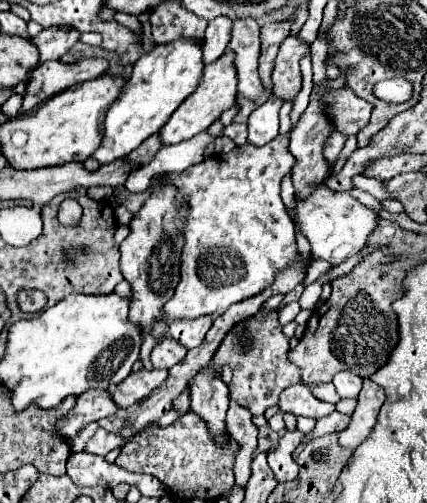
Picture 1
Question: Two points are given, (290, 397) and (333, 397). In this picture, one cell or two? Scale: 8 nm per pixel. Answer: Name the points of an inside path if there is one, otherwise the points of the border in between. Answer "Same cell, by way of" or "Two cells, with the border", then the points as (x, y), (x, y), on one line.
Two cells, with the border (309, 385), (310, 391), (313, 393), (313, 396), (316, 396), (318, 399), (321, 399), (322, 401), (327, 401), (335, 404)

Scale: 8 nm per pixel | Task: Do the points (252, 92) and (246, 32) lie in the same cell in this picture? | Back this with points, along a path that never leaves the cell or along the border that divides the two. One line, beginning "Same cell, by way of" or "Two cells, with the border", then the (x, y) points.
Same cell, by way of (246, 82), (256, 45)

